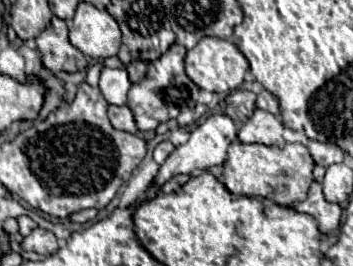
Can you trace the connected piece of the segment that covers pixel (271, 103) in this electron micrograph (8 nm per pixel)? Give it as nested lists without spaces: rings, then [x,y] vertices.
[[[266,89],[258,91],[258,95],[256,95],[256,107],[258,109],[266,109],[266,111],[274,113],[276,117],[280,115],[280,111],[278,111],[278,99],[272,93],[268,93]]]

